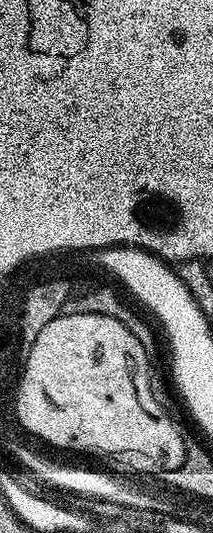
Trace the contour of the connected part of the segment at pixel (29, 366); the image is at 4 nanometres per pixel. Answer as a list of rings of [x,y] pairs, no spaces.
[[[87,312],[56,317],[41,329],[41,333],[37,334],[36,341],[27,355],[27,362],[23,366],[22,378],[19,380],[17,390],[21,395],[19,398],[21,425],[28,429],[28,436],[36,435],[37,438],[44,439],[44,444],[67,443],[67,453],[73,453],[79,447],[104,447],[111,451],[143,451],[143,455],[151,455],[151,459],[159,459],[163,467],[175,467],[175,463],[179,463],[179,455],[183,455],[183,447],[179,447],[179,435],[175,435],[175,427],[167,423],[167,418],[172,412],[159,404],[156,389],[147,388],[148,381],[153,378],[151,363],[147,359],[150,359],[149,353],[143,348],[141,341],[137,341],[137,337],[133,337],[133,333],[129,333],[129,329],[125,329],[125,325],[121,325],[121,321],[113,317]]]

